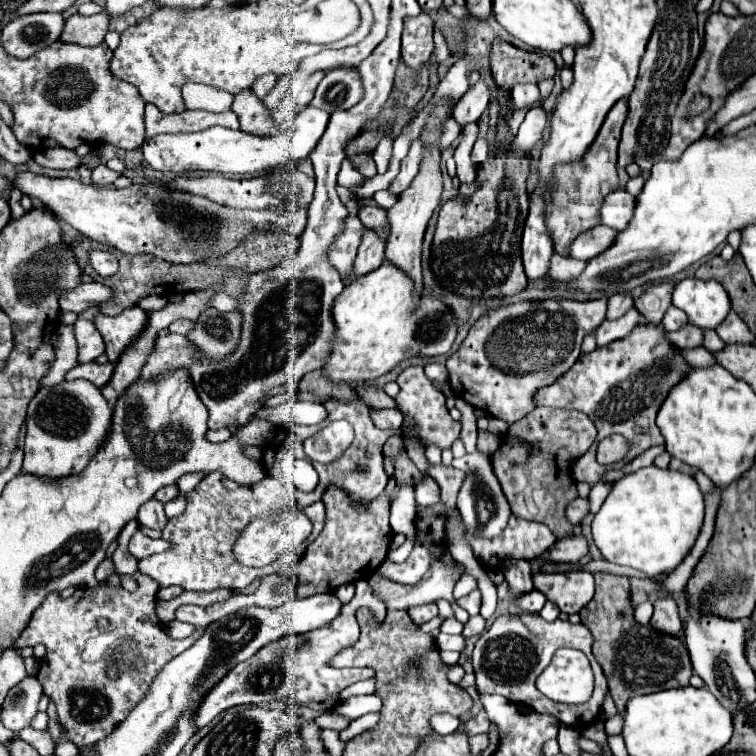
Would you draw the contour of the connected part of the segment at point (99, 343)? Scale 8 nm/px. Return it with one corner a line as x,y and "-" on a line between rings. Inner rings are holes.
77,319
73,323
73,333
77,339
77,349
79,349
79,363
87,363
87,361
95,361
99,355
105,353
105,345
103,339
99,335
99,331
93,327
91,321
87,319

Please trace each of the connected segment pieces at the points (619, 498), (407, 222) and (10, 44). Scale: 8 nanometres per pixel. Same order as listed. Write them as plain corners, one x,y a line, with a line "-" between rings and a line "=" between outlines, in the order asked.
651,465
611,483
611,493
607,495
603,507
593,519
593,541
601,551
603,559
607,559
609,563
627,565
647,573
649,577
655,577
663,571
675,569
687,557
703,525
703,515
705,515
703,493
699,491
691,475
=
437,149
427,151
425,157
423,157
423,161
421,161
417,177
413,179
413,183
409,185
409,189
405,189
399,195
399,201
387,211
391,227
389,227
389,237
387,237
385,261
391,263
391,265
395,265
397,269
405,271
411,277
411,281
415,283
417,295
421,293
421,287
423,287
423,277
421,277
421,241
423,241
423,233
425,233
427,221
431,219
433,211
441,203
443,181
441,181
439,161
441,161
441,153
=
33,13
13,17
13,21
1,31
1,45
7,55
27,59
59,39
63,21
65,19
61,13

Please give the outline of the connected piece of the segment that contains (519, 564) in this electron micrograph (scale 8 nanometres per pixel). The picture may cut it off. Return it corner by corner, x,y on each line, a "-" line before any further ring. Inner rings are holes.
515,561
507,563
507,569
503,569
505,581
509,583
509,595
519,597
523,593
533,591
533,581
531,581
531,567
527,561

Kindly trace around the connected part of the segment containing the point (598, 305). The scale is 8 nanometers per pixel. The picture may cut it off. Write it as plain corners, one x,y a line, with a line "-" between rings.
545,299
545,301
521,301
509,307
501,307
489,311
481,317
461,343
461,347
449,355
447,371
449,371
449,385
455,397
465,399
473,407
507,421
509,425
517,419
523,419
527,413
533,411
533,393
539,387
555,383
581,355
581,341
583,337
597,329
605,321
607,299
595,301
571,301
571,299

